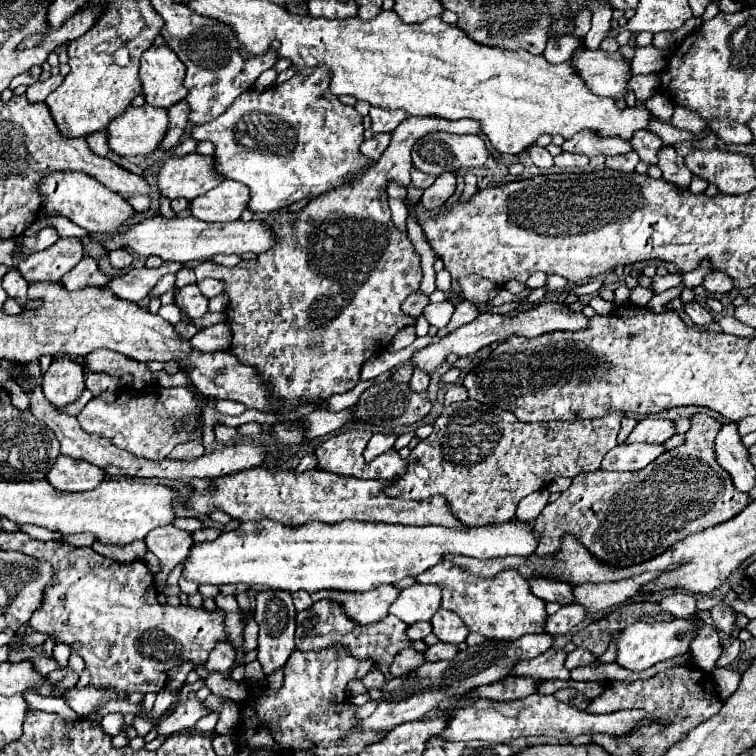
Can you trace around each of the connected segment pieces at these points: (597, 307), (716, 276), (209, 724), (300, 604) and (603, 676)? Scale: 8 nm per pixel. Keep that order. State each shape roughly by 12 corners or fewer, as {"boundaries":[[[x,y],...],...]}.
{"boundaries":[[[594,296],[588,304],[598,315],[614,310],[610,301]],[[710,272],[704,290],[726,294],[732,290],[732,278],[722,272]],[[206,714],[196,722],[198,732],[212,732],[218,714]],[[304,590],[292,592],[296,610],[312,606],[310,594]],[[616,662],[580,666],[572,680],[638,680],[638,676]]]}

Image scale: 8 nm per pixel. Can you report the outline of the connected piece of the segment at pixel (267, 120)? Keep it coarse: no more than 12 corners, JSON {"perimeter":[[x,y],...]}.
{"perimeter":[[326,70],[246,90],[192,128],[252,212],[352,184],[374,162]]}

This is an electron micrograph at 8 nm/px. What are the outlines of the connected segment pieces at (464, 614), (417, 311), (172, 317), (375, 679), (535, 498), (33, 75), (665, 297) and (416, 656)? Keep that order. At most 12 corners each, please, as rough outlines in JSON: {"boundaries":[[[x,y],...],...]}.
{"boundaries":[[[452,562],[418,576],[470,632],[516,642],[546,632],[546,602],[504,570]],[[414,292],[402,302],[404,314],[416,318],[422,314],[428,298]],[[174,303],[162,305],[158,314],[172,325],[181,321]],[[374,664],[362,678],[366,690],[382,688],[384,674]],[[550,490],[526,496],[516,510],[520,522],[532,522],[544,510]],[[41,66],[14,77],[9,88],[30,86],[39,80]],[[682,286],[670,288],[646,304],[650,312],[660,314],[666,304],[682,294]],[[414,648],[402,650],[390,666],[392,676],[418,670],[426,658]]]}

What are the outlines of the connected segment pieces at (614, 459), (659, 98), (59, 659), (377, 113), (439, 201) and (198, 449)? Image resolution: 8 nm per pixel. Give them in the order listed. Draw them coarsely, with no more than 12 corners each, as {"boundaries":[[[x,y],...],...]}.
{"boundaries":[[[618,444],[604,456],[602,470],[634,472],[654,462],[656,444]],[[654,94],[644,106],[662,122],[670,122],[674,114],[672,100]],[[68,644],[54,646],[54,660],[58,668],[66,668],[70,658]],[[372,106],[374,134],[392,132],[408,114]],[[442,174],[424,190],[420,204],[438,209],[454,194],[456,176]],[[186,442],[168,454],[170,460],[196,460],[202,442]]]}

